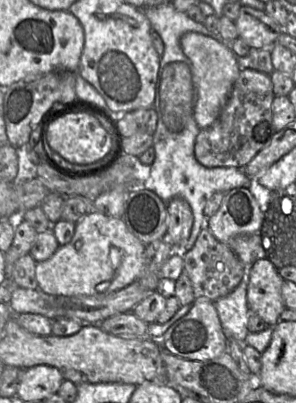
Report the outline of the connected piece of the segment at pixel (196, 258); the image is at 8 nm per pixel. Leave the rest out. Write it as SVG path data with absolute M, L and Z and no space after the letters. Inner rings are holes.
M205 226L200 231L193 247L182 251L184 272L189 277L195 298L206 297L215 302L230 294L245 277L247 267L238 259L231 248L218 241Z

